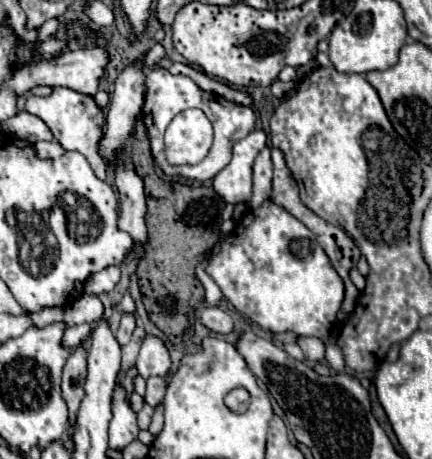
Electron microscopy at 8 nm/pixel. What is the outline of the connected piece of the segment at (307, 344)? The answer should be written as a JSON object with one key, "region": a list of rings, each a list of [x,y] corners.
{"region":[[[298,337],[296,343],[300,345],[300,349],[304,351],[304,357],[306,357],[310,363],[324,361],[326,347],[322,339],[318,337]]]}

